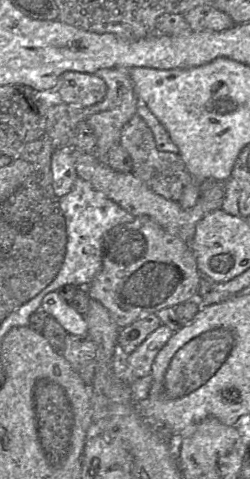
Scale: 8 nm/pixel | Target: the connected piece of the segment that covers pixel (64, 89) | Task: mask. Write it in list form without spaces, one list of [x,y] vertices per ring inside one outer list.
[[[67,71],[60,76],[56,90],[68,106],[87,108],[104,99],[107,85],[95,74]]]

